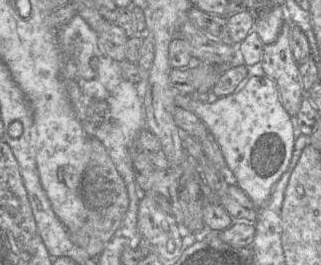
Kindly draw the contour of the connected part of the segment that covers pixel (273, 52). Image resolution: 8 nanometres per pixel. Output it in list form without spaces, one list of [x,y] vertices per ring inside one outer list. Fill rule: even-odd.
[[[286,20],[276,41],[264,45],[261,65],[265,76],[275,82],[281,103],[291,117],[300,110],[305,93],[299,73],[299,64],[293,58],[290,47],[292,23]]]

